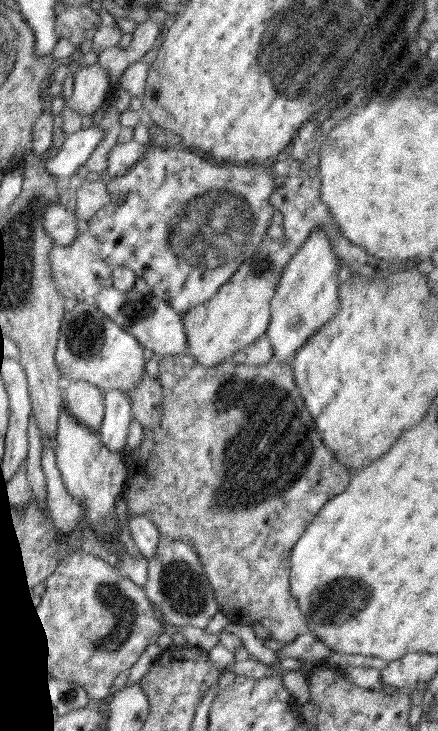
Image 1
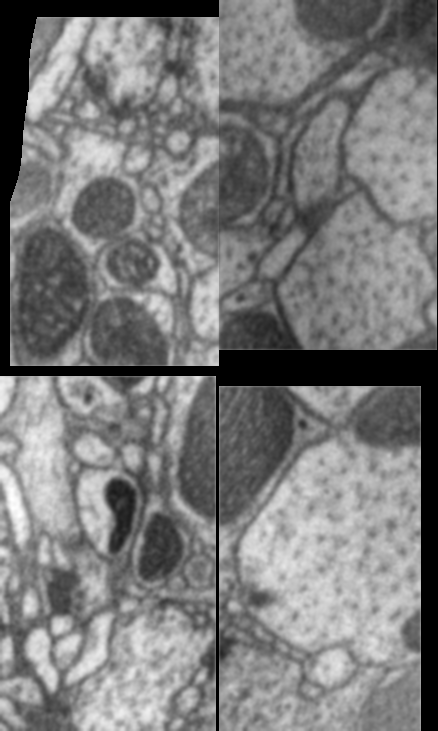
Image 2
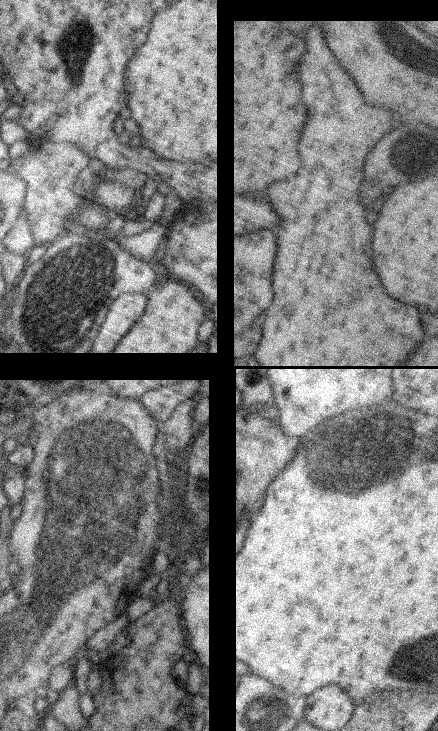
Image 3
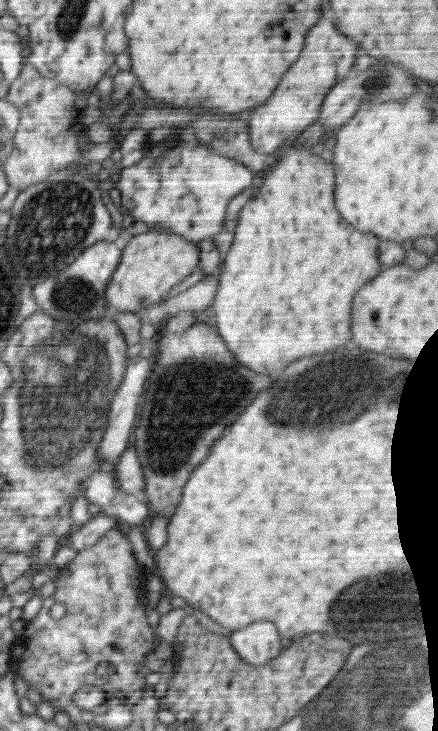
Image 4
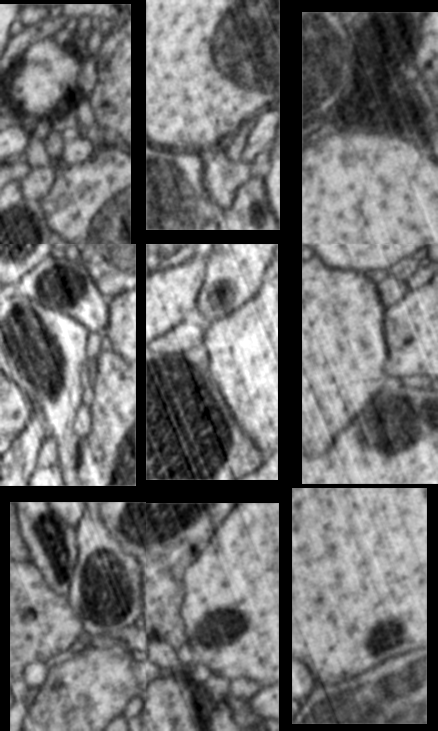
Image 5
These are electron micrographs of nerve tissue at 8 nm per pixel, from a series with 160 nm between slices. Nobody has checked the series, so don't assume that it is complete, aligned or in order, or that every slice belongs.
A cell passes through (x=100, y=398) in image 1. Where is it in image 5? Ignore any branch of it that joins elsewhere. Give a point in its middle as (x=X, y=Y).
(x=7, y=408)

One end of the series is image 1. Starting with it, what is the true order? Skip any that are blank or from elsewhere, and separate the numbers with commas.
1, 5, 2, 4, 3

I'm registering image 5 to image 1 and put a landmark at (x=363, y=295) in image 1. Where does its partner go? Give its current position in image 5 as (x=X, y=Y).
(x=314, y=301)

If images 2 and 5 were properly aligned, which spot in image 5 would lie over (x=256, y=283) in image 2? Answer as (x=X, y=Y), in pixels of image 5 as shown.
(x=181, y=329)

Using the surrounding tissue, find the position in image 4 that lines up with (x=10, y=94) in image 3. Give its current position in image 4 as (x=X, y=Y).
(x=8, y=26)

